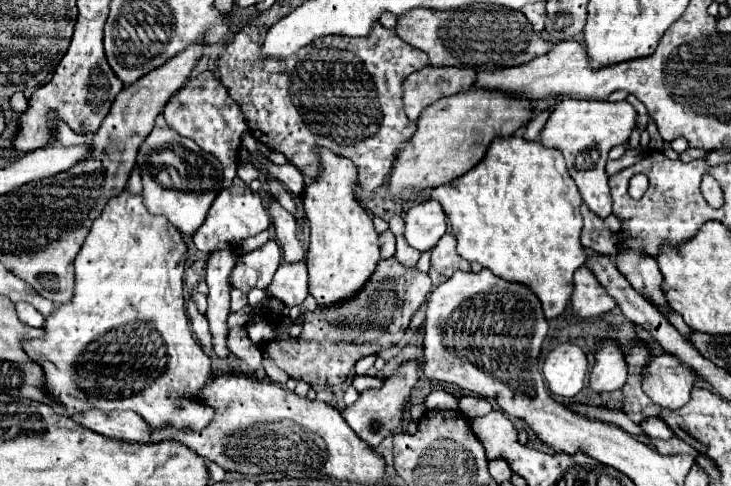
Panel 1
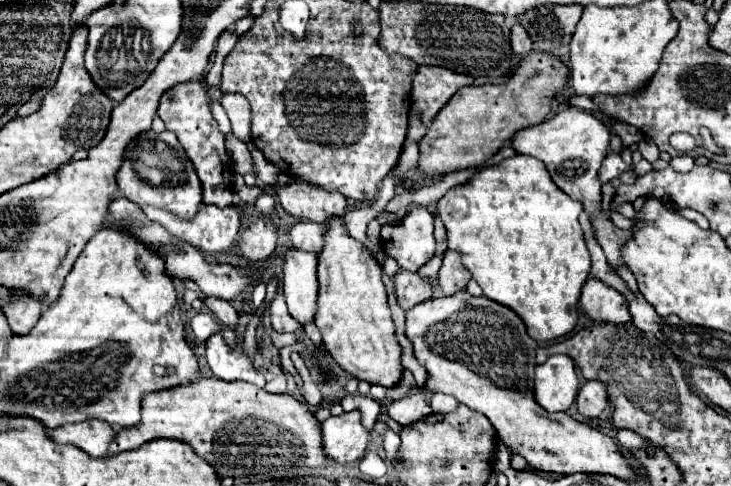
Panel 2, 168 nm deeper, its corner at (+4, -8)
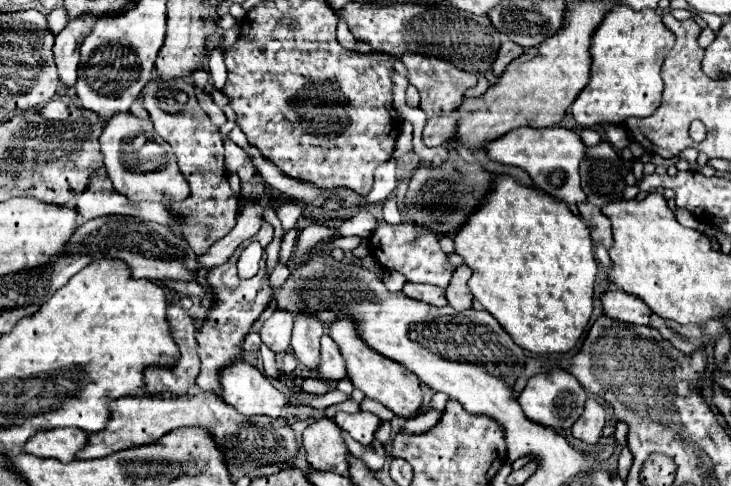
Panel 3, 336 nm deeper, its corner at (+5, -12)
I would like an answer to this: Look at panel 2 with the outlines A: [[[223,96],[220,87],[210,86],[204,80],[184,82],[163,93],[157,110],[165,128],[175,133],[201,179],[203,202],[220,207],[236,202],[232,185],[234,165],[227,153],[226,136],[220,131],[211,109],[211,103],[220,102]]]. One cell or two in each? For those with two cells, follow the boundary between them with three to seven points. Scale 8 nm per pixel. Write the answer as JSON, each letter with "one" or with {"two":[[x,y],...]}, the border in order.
{"A":"one"}

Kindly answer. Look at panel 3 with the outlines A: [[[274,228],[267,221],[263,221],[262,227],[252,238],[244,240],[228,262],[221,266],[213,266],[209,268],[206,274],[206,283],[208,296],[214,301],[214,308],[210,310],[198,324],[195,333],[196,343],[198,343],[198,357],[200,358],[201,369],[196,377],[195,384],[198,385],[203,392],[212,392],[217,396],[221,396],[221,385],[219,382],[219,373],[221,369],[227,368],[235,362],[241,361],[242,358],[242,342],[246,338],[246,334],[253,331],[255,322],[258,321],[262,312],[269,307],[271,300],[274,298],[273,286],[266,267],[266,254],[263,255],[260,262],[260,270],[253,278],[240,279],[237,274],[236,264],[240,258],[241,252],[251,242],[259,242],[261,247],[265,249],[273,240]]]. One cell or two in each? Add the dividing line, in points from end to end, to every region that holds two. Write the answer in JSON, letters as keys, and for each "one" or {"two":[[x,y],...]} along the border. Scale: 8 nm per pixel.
{"A":"one"}

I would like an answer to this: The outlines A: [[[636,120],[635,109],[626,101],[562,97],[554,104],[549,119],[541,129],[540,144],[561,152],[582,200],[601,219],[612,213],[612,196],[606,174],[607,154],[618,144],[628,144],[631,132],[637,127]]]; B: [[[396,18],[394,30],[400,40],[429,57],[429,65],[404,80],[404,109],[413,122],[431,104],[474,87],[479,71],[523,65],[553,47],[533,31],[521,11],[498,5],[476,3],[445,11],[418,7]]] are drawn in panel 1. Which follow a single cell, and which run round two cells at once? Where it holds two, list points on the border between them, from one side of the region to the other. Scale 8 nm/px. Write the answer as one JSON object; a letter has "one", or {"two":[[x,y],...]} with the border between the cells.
{"A":"one","B":{"two":[[429,65],[469,67],[478,72]]}}

